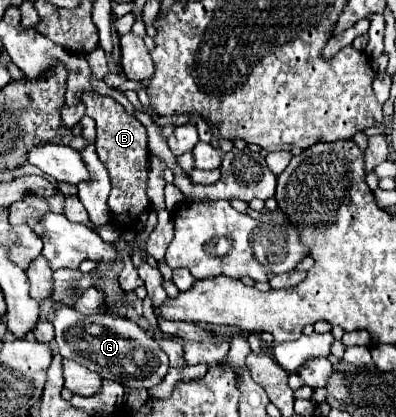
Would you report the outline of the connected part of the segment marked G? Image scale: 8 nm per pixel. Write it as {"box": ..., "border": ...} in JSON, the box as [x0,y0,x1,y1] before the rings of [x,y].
{"box":[41,301,167,389],"border":[[[41,301],[41,321],[51,321],[55,327],[55,341],[59,345],[59,353],[65,359],[73,359],[85,365],[91,371],[97,371],[101,377],[121,383],[129,389],[151,389],[159,385],[167,371],[167,355],[155,339],[143,331],[135,321],[123,317],[111,317],[109,313],[83,317],[77,309],[69,309],[65,305],[53,309],[53,301]]]}

